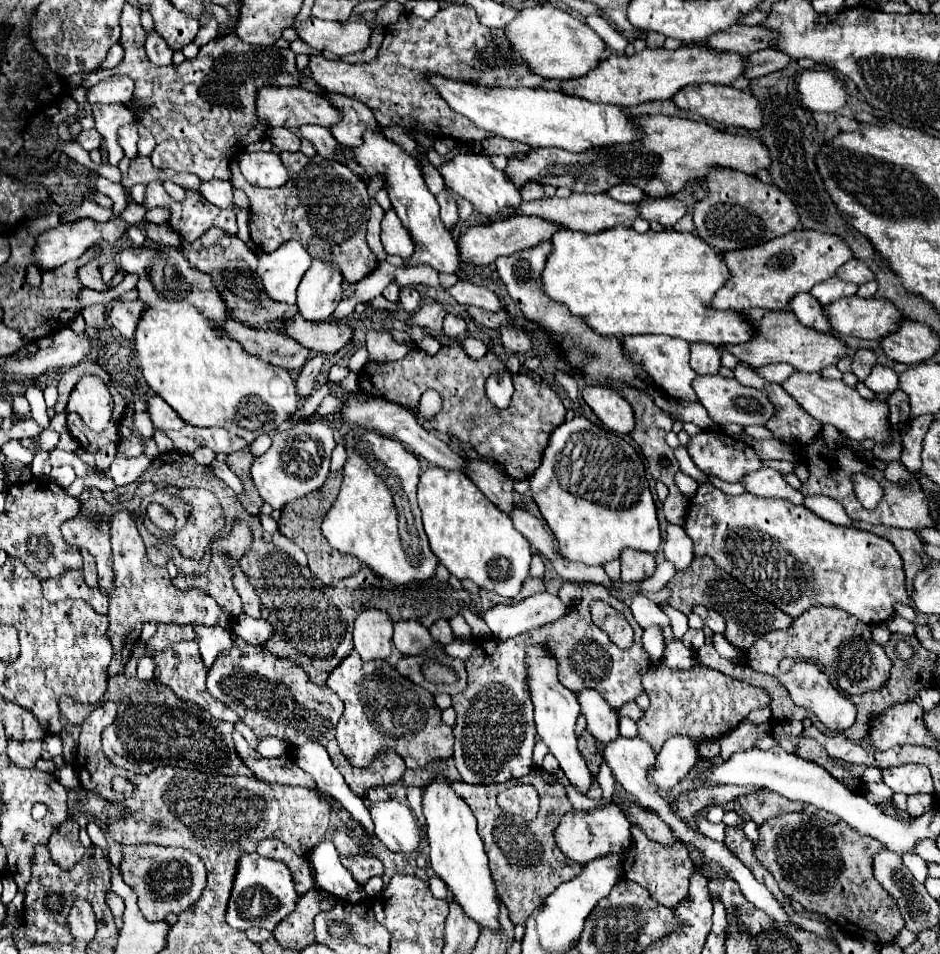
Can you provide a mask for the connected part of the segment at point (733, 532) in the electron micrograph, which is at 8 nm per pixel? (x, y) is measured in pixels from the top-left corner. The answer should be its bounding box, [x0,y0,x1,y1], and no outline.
[684,483,910,625]

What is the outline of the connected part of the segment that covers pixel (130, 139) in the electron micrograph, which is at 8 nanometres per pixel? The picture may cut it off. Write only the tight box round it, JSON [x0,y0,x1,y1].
[118,119,138,159]

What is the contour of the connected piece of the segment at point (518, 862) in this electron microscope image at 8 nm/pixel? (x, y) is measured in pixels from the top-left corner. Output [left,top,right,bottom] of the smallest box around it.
[450,769,576,925]

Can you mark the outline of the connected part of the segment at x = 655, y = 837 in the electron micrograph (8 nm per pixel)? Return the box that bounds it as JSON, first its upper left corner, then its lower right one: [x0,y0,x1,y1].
[624,803,678,845]

